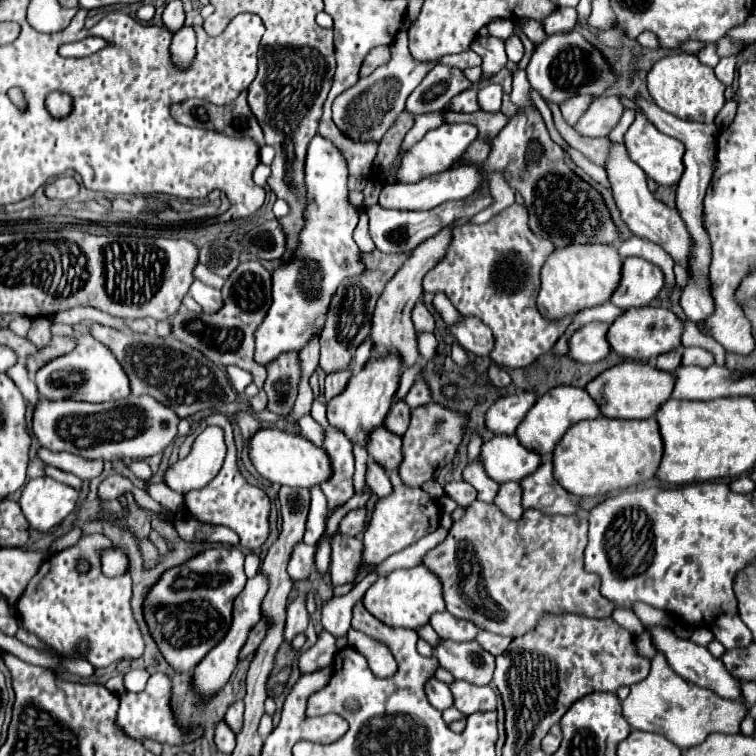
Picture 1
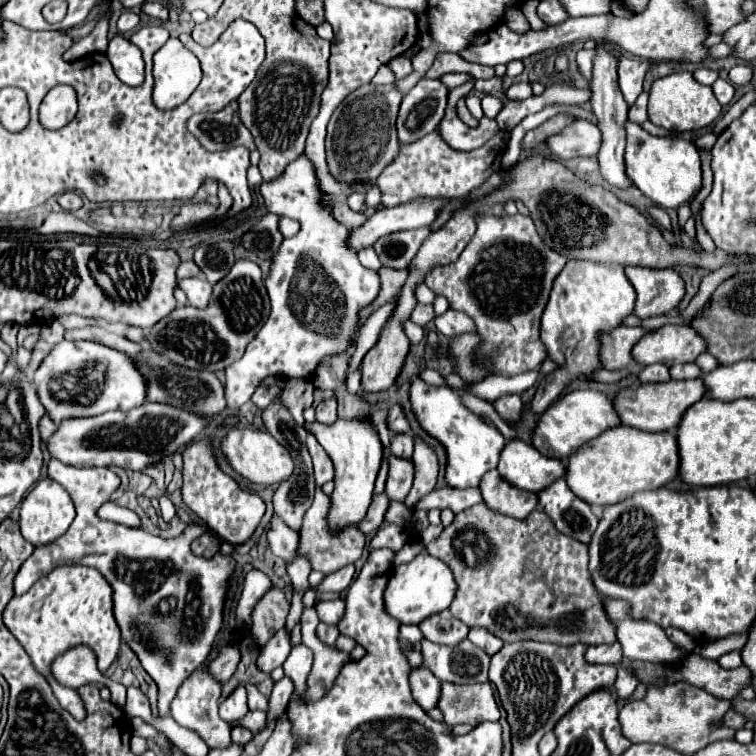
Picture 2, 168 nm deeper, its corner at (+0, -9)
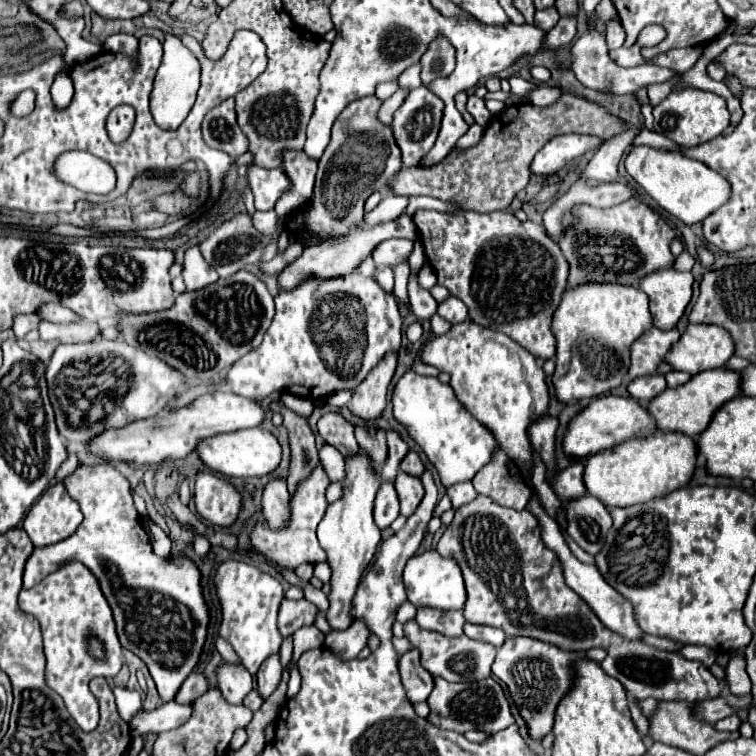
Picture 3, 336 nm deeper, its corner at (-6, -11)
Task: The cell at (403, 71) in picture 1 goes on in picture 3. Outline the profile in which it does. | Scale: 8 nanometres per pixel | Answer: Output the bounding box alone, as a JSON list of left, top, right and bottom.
[288,95,402,235]

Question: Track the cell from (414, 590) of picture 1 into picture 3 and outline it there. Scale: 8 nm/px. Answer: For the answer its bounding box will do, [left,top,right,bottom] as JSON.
[404,551,466,611]

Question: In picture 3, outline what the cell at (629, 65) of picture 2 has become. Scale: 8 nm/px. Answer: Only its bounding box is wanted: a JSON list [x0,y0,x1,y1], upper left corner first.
[606,17,626,49]

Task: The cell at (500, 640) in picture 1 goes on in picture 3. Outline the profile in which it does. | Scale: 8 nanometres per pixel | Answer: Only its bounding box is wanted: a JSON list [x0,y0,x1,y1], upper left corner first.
[464,623,506,647]

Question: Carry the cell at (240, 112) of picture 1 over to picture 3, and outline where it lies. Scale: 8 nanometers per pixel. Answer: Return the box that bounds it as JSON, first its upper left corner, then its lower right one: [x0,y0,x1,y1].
[202,99,248,157]

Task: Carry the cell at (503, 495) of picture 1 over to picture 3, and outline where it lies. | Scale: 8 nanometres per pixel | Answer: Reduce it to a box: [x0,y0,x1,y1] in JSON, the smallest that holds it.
[472,451,532,509]

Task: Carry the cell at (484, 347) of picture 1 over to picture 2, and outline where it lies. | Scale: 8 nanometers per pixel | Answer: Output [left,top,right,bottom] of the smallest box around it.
[434,309,476,337]

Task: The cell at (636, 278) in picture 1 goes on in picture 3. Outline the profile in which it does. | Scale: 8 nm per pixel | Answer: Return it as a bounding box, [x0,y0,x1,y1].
[640,269,692,329]

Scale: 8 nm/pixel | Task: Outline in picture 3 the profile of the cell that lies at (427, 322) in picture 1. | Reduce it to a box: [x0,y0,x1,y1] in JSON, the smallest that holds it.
[408,275,438,321]

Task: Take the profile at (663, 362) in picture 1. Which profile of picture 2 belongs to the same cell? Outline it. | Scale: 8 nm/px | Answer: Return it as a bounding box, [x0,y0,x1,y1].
[640,365,670,383]

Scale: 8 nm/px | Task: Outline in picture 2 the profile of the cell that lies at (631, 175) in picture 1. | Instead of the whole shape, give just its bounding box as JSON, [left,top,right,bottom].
[592,41,632,189]

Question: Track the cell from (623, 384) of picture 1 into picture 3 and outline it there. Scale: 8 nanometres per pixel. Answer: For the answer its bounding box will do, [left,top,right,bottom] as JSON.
[648,369,740,437]

